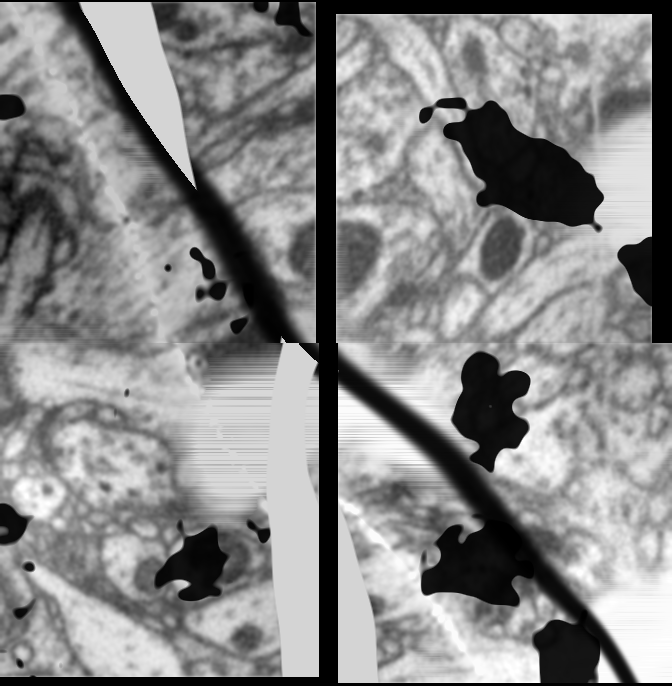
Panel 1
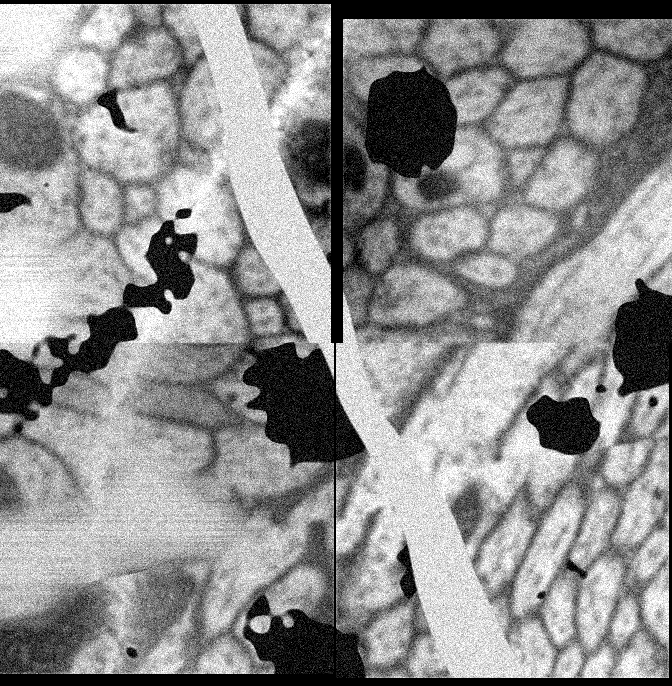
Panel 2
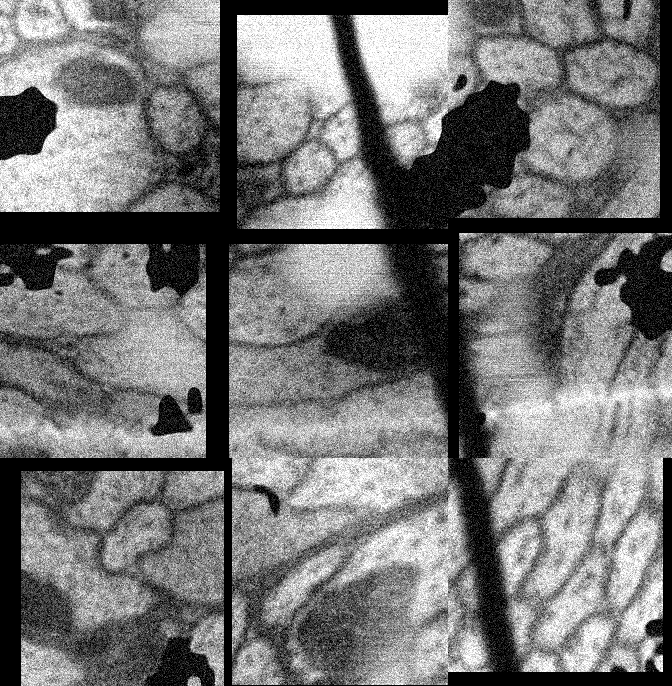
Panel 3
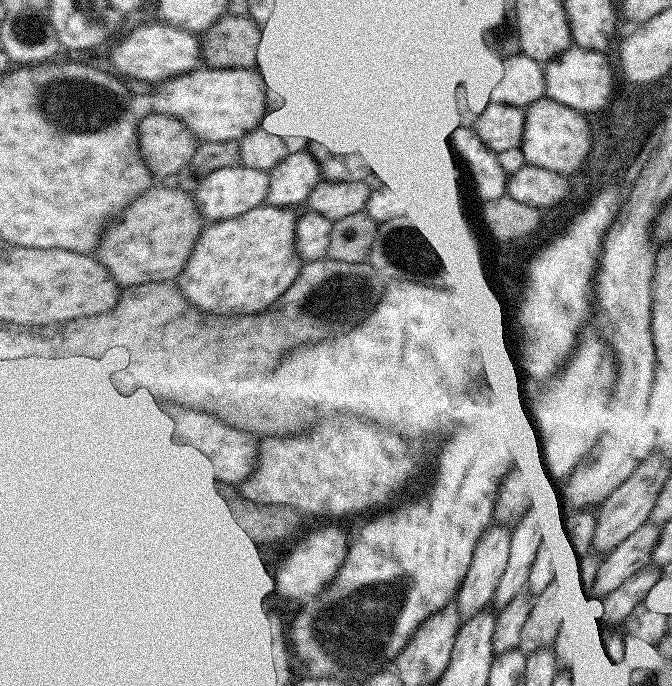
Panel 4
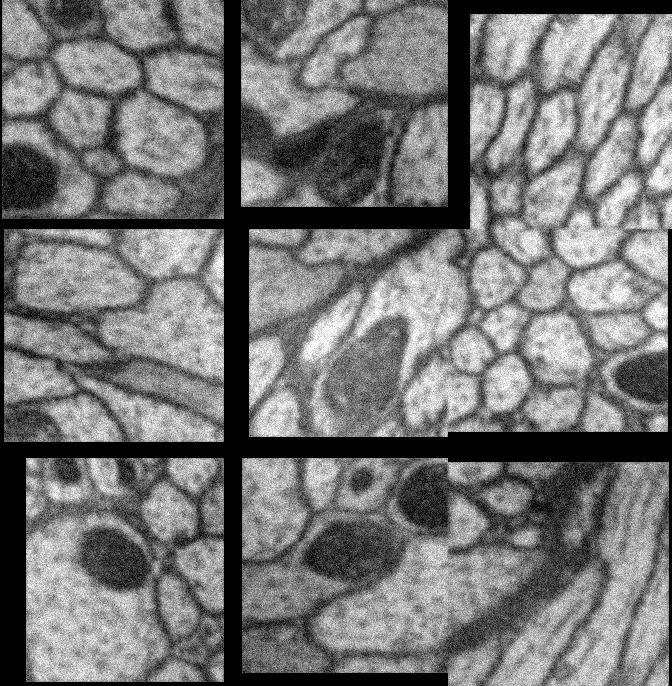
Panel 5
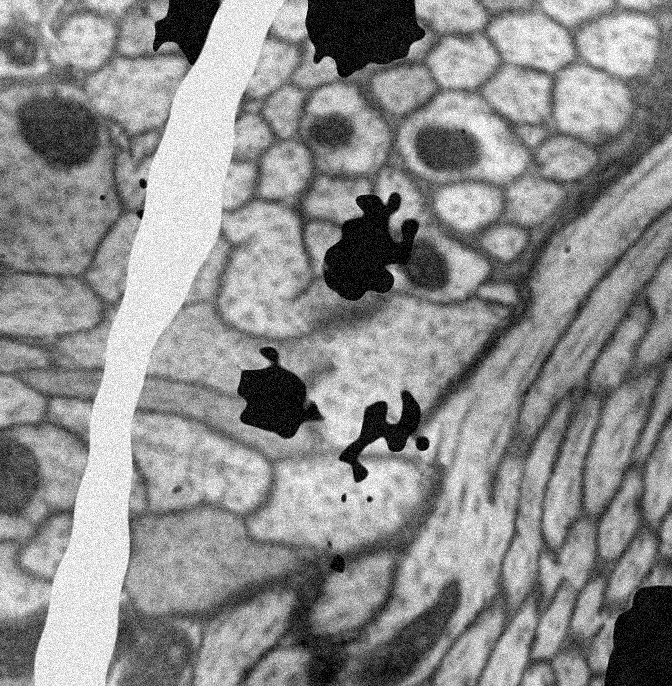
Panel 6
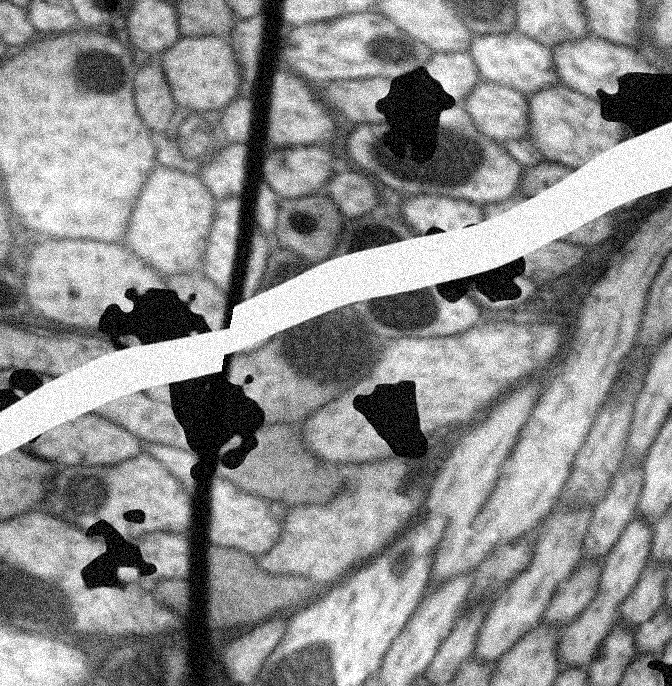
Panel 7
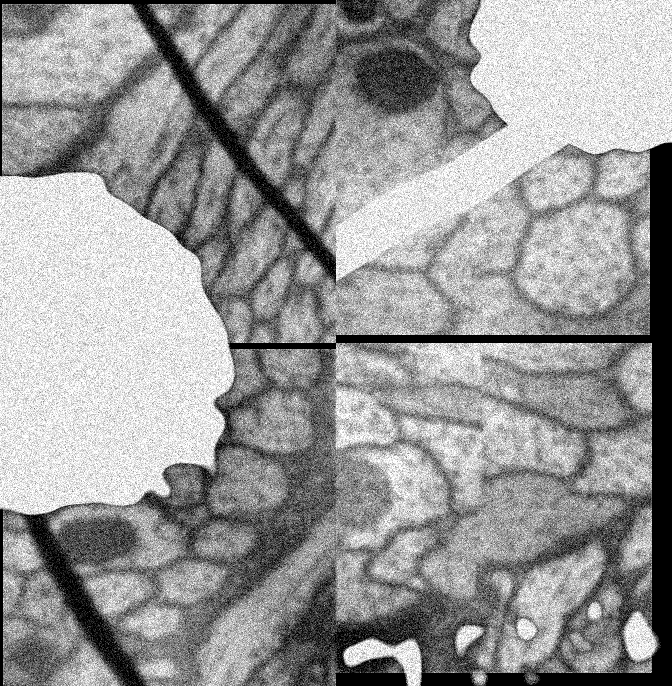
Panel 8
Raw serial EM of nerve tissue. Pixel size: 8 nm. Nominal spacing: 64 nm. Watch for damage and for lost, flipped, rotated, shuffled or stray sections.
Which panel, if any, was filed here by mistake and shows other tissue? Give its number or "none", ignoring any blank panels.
1

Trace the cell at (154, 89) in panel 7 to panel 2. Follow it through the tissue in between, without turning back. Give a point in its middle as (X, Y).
(100, 206)

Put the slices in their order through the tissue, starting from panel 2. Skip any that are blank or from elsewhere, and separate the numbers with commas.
2, 6, 8, 4, 5, 3, 7

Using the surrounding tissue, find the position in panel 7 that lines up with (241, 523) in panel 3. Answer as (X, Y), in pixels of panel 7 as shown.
(215, 574)

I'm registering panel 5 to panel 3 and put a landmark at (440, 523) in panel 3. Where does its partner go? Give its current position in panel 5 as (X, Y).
(411, 281)

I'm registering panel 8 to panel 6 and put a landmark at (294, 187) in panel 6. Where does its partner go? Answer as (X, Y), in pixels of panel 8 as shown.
(625, 186)

